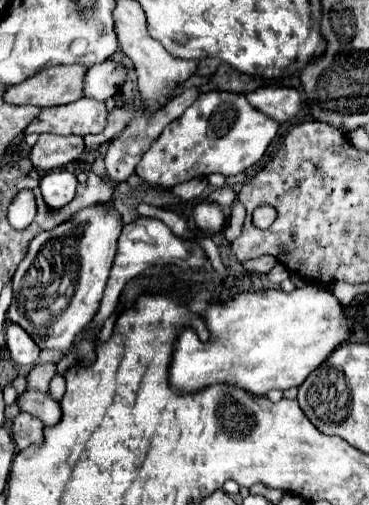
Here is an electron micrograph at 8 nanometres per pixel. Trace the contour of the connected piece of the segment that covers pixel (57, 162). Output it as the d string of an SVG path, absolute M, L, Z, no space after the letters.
M41 134L37 144L29 152L29 160L35 170L49 172L53 168L61 168L69 162L75 162L83 148L83 136Z

